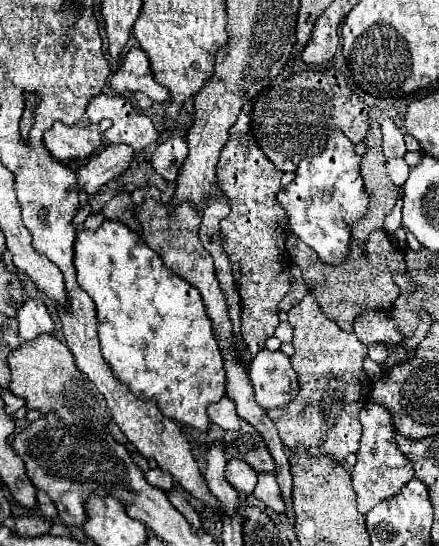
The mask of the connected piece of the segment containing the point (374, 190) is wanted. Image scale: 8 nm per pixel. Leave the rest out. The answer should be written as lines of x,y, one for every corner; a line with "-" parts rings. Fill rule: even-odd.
369,120
369,132
367,132
363,144
365,144
365,150
367,150
367,152
365,152
363,158
361,158
361,168
359,168
359,172
361,172
361,176
363,176
365,190
369,192
369,208
367,208
365,216
363,216
361,220
357,220
357,224
353,224
353,230
351,230
353,240
355,240
357,244
365,244
365,238
371,234
371,230
383,228
383,220
385,220
385,216
393,210
393,206
395,206
395,202
397,202
397,194
399,194
399,188
397,188
395,184
391,184
391,180
389,180
389,176
387,176
387,172
385,172
385,162
387,162
387,160
385,160
383,150
381,150
381,130
379,130
379,124
377,124
375,120

